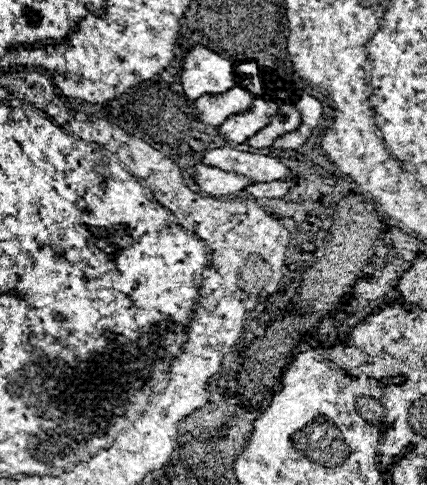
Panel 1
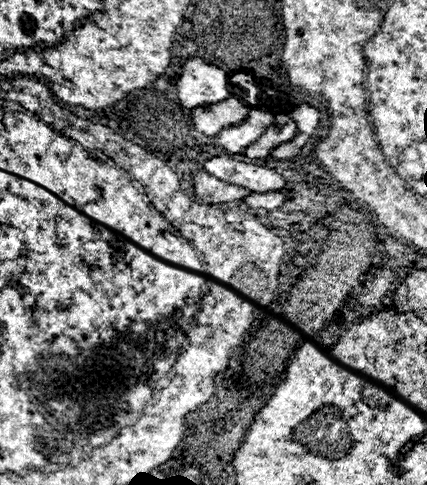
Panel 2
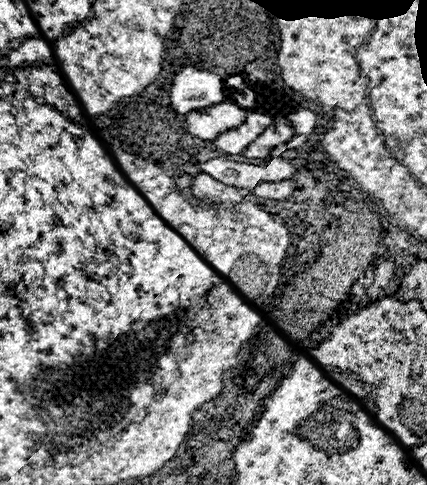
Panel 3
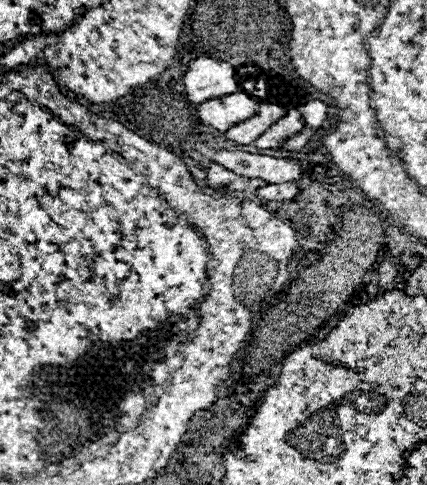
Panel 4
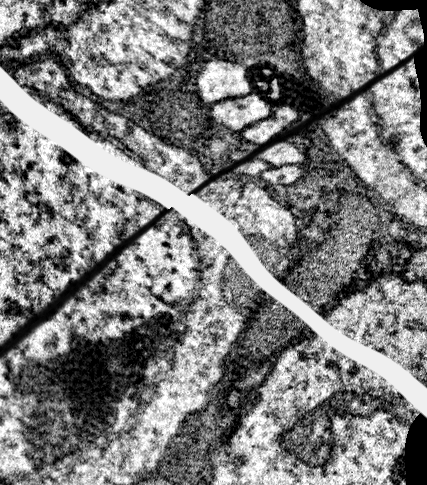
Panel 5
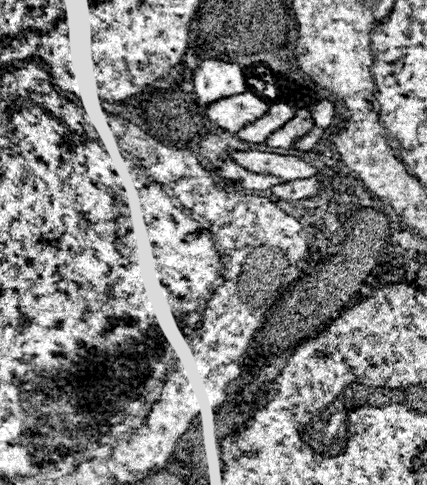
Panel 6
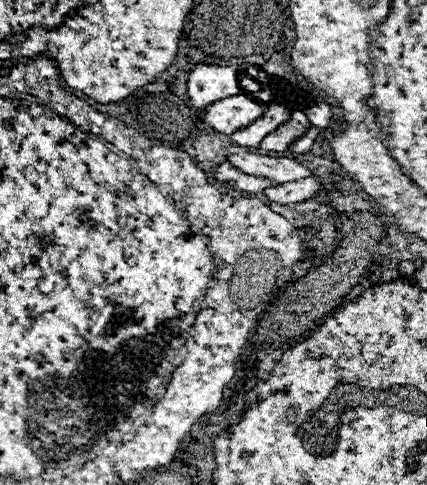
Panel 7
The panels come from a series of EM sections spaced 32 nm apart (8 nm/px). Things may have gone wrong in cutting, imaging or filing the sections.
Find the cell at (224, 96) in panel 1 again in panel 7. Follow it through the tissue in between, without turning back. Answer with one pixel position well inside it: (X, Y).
(228, 115)

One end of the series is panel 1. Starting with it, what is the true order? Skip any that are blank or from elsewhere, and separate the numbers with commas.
1, 2, 3, 4, 5, 6, 7

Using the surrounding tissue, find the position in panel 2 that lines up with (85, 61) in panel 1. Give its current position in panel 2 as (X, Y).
(80, 68)

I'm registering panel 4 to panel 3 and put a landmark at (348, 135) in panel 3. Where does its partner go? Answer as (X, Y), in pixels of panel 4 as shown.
(349, 136)

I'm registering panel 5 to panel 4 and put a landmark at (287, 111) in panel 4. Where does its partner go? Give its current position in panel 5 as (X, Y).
(299, 113)

